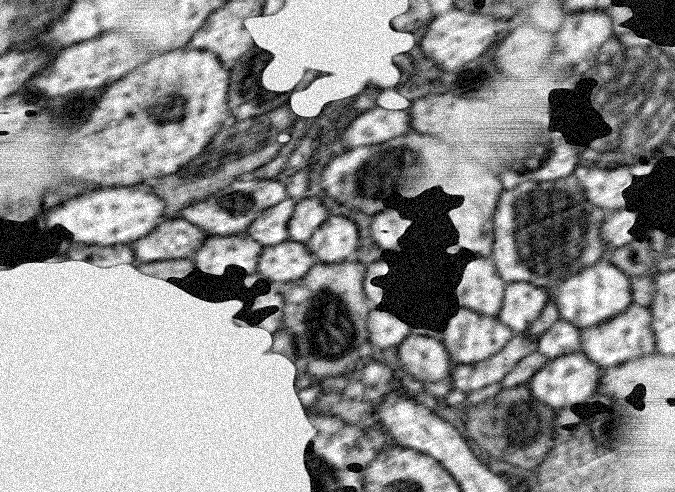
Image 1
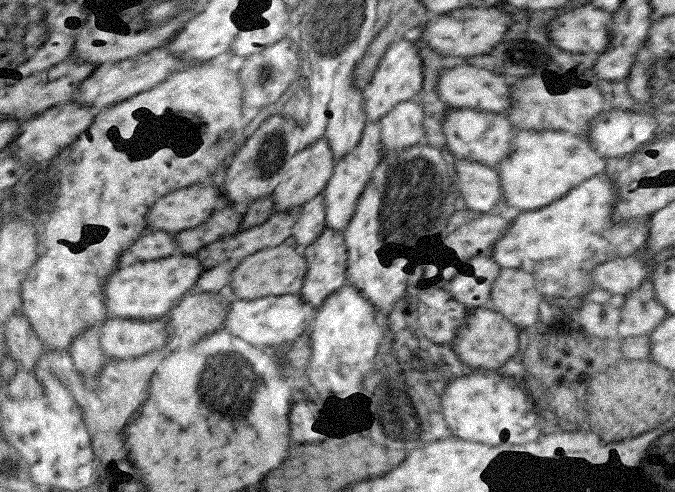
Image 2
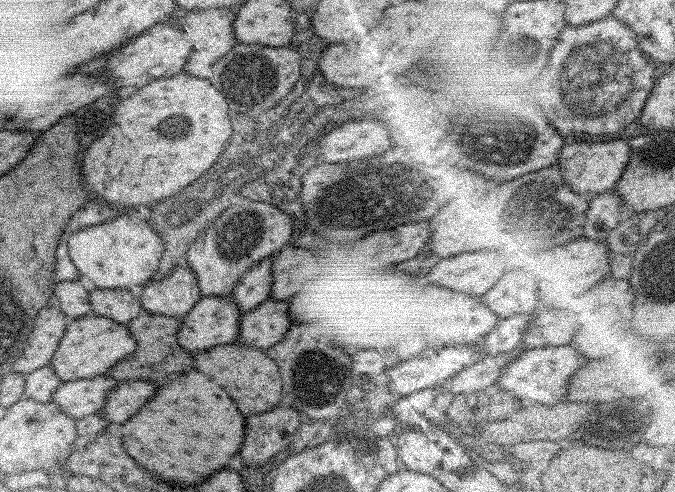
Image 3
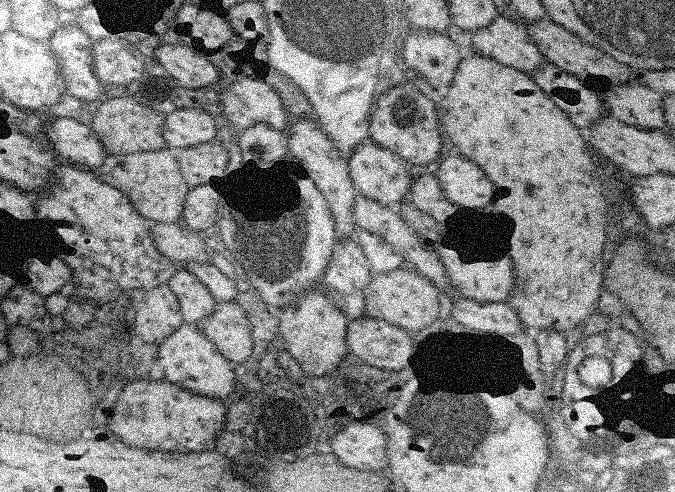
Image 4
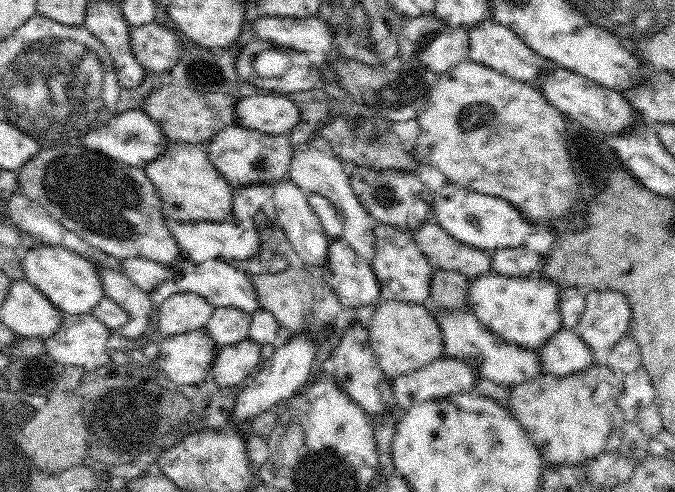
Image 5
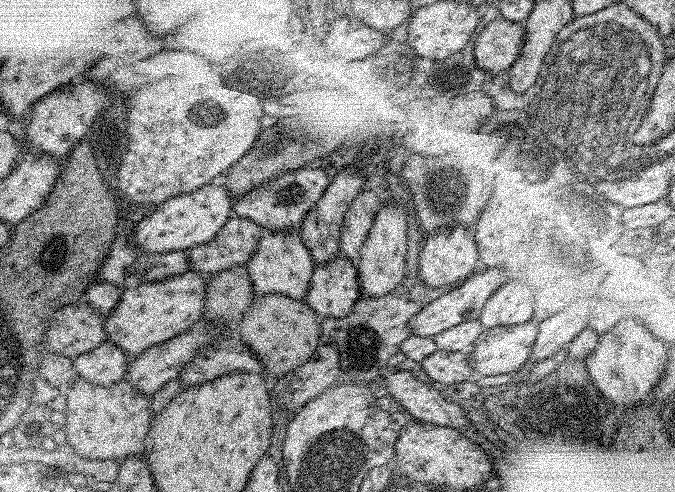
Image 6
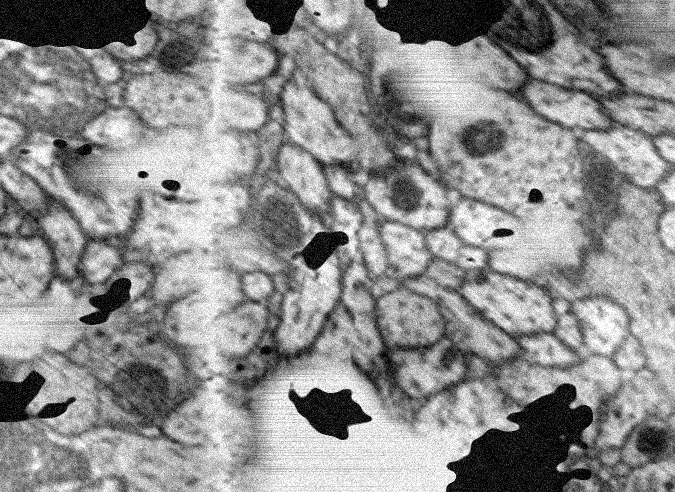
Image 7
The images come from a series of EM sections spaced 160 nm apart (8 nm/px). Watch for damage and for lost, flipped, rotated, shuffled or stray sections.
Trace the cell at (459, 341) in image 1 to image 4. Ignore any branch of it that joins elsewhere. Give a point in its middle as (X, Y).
(184, 357)

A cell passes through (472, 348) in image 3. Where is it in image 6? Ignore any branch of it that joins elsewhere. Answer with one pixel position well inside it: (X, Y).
(560, 329)

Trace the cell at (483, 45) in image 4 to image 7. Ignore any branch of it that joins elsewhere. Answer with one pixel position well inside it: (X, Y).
(573, 109)

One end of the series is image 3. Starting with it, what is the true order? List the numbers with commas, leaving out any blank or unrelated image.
3, 1, 6, 5, 7, 2, 4

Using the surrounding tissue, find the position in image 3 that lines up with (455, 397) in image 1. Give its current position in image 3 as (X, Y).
(444, 381)

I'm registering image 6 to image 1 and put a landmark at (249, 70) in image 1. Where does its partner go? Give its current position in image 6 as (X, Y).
(234, 74)

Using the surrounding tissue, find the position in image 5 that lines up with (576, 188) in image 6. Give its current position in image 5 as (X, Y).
(87, 156)

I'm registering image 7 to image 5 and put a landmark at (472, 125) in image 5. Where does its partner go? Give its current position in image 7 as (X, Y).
(487, 145)

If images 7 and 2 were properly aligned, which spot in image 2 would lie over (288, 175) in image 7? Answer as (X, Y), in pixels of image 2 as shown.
(398, 152)

